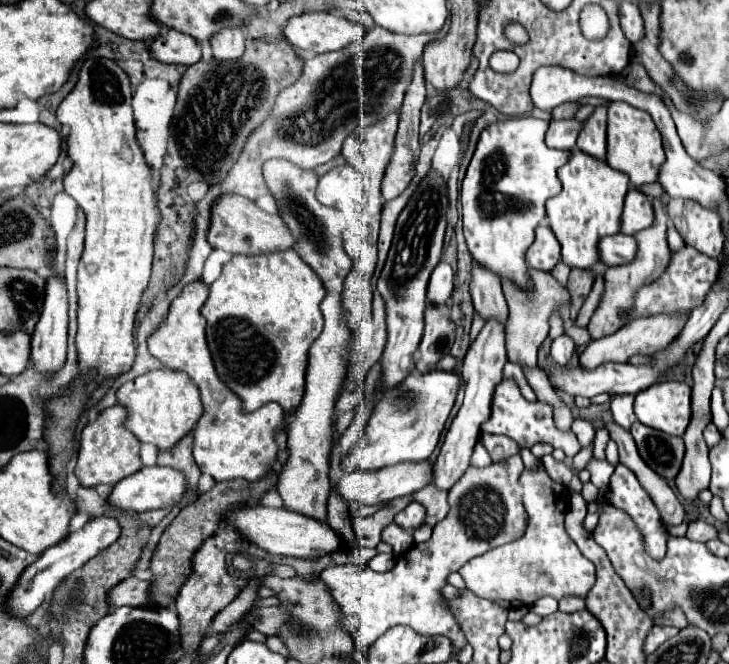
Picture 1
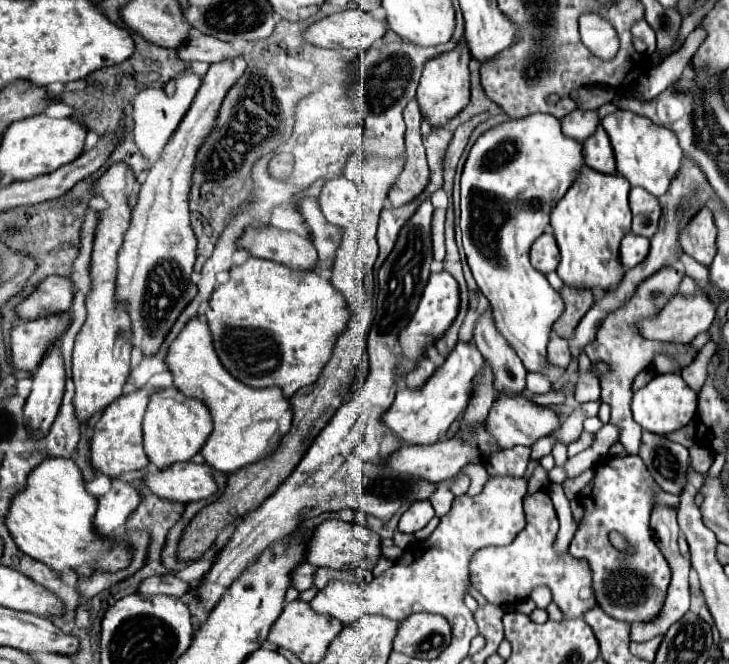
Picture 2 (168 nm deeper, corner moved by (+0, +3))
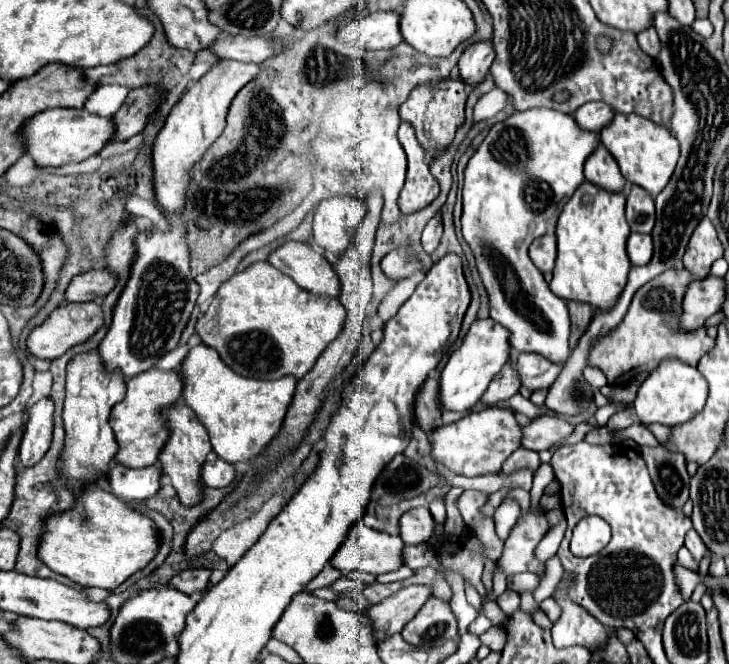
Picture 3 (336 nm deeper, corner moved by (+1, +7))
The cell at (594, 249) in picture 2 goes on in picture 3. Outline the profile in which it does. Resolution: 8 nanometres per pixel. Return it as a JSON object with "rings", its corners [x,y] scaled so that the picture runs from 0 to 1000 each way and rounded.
{"rings":[[[807,273],[793,282],[774,309],[763,336],[765,390],[760,420],[754,423],[757,441],[768,450],[809,456],[818,465],[837,465],[842,459],[864,408],[864,390],[859,384],[864,342],[859,336],[856,312],[856,291],[837,291]]]}

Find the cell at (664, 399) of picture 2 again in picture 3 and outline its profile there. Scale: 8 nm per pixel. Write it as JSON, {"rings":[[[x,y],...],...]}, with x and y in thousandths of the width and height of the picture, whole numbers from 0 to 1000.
{"rings":[[[914,541],[878,580],[870,601],[870,616],[872,616],[875,634],[883,640],[905,637],[914,643],[927,643],[949,631],[957,619],[963,619],[968,607],[968,595],[971,595],[971,577],[957,562],[955,553],[947,553],[933,541]]]}

